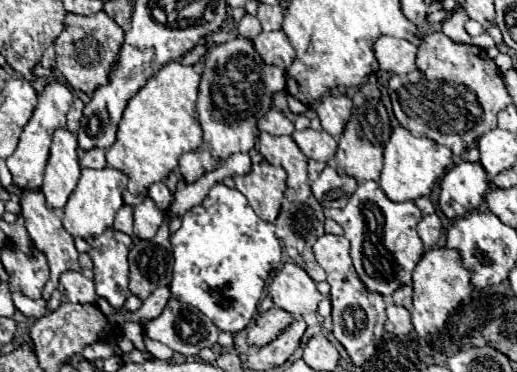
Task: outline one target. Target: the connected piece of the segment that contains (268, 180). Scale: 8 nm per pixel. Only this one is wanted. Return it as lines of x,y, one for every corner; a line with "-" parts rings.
259,162
251,166
251,172
243,176
233,176
237,190
247,196
255,214
267,222
273,222
279,214
283,192
285,192
285,170

